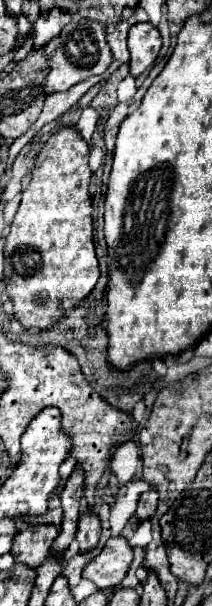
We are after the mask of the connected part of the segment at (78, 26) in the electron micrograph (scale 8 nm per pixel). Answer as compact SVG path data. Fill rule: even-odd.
M74 17L64 27L64 31L44 47L44 55L50 65L50 71L46 75L46 87L44 87L46 93L68 91L72 85L92 77L92 75L104 73L112 61L112 53L106 43L104 27L96 21L82 19L82 17Z

